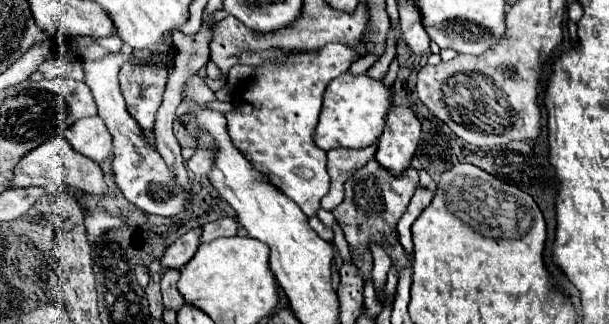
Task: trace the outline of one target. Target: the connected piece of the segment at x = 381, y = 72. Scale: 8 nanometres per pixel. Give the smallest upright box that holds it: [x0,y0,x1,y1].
[367,26,399,80]

